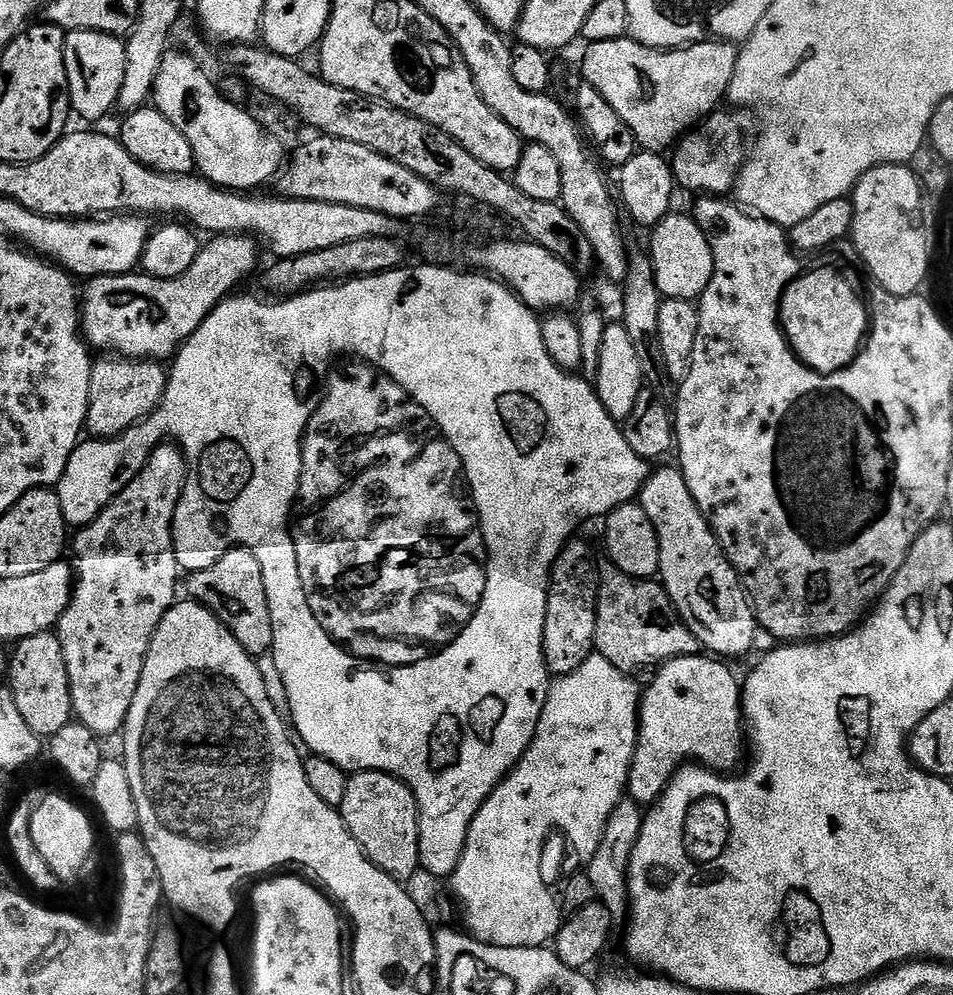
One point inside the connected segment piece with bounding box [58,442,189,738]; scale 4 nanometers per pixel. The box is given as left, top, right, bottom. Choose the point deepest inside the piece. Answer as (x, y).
(126, 573)

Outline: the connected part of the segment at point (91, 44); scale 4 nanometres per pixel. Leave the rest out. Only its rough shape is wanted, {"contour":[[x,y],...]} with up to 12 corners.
{"contour":[[64,37],[72,112],[100,120],[126,79],[125,41]]}

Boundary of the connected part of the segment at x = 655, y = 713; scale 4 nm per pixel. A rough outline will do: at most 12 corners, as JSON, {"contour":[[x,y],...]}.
{"contour":[[723,659],[666,660],[640,697],[626,789],[655,804],[689,762],[746,756]]}

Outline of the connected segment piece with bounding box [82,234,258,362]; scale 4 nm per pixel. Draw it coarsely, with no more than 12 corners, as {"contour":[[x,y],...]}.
{"contour":[[218,236],[178,278],[91,277],[85,341],[175,357],[256,268],[253,237]]}

